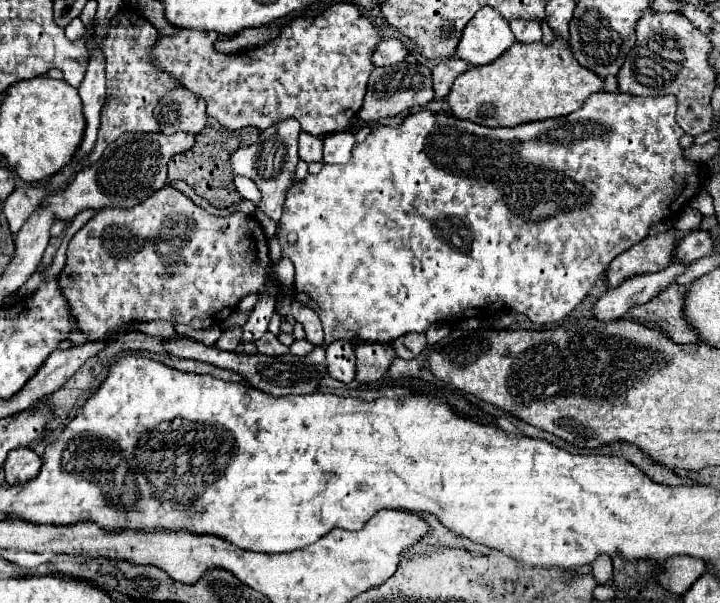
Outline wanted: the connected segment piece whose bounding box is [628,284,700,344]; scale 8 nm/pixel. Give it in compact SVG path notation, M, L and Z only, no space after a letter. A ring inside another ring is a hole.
M672 284L672 288L666 288L666 292L660 292L644 306L634 306L628 312L628 316L644 324L660 326L674 342L680 342L680 344L700 342L700 336L692 332L690 322L682 316L684 314L682 304L686 298L684 292L686 292L684 286Z

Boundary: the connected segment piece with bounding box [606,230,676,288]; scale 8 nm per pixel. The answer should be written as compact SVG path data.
M676 230L648 236L642 242L638 242L636 246L632 246L630 250L622 252L622 256L616 256L606 270L608 286L616 288L632 276L660 272L662 268L670 266L672 252L676 248L674 234L676 234Z

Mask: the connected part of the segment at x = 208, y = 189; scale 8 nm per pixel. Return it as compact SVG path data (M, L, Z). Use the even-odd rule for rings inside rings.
M208 118L206 128L196 136L194 148L176 154L168 162L168 180L184 180L188 186L194 188L194 192L202 198L206 198L216 208L230 208L236 202L242 200L242 196L234 188L234 172L230 168L230 156L244 146L252 146L260 136L258 128L242 128L242 130L226 130L220 126L214 118Z

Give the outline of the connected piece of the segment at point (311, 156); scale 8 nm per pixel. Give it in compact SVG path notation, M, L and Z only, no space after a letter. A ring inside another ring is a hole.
M306 132L300 134L298 140L298 156L304 162L322 162L322 138L308 136Z

